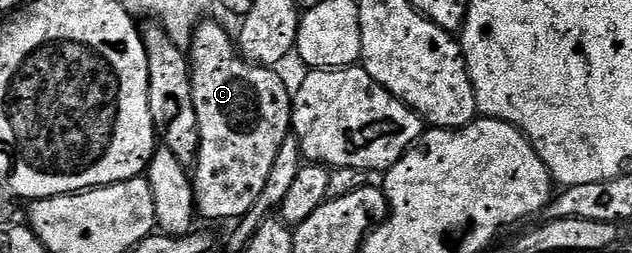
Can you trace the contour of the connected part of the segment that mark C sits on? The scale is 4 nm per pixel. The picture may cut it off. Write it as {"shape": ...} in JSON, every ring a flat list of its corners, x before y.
{"shape":[[211,18,201,23,190,48,192,66,192,89,194,90,194,110,198,114,200,150,194,165,194,187,196,190,196,210,208,220,239,221,241,216,258,202,266,178,274,166,278,146,290,134,292,126,292,97,290,88,284,85,279,71,262,64,245,60,238,51,237,41,220,24]]}

